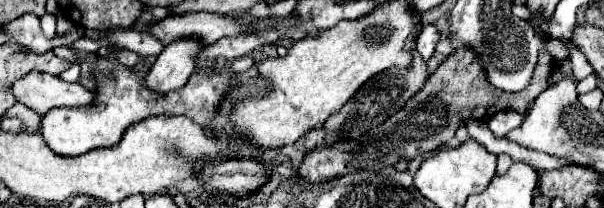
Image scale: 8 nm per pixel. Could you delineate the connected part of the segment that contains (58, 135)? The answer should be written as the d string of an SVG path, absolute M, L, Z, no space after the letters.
M98 58L96 66L102 66L102 72L96 74L94 70L94 104L82 106L82 108L52 108L44 118L40 126L40 134L44 136L46 144L60 156L80 156L96 148L112 148L116 146L130 124L140 122L150 116L188 116L196 124L200 124L204 130L210 128L210 122L214 118L214 112L218 110L222 98L228 94L230 88L238 84L232 76L224 72L214 72L212 68L198 68L190 76L190 84L186 84L180 90L160 94L150 90L144 84L144 78L150 70L150 64L144 64L140 68L128 68L120 64L116 58Z

